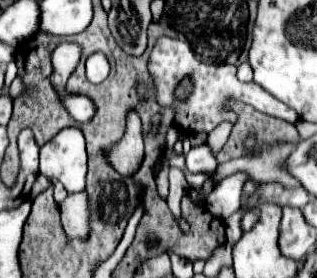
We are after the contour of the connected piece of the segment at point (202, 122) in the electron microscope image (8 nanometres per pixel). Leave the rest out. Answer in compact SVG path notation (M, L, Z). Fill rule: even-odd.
M162 36L156 41L154 49L152 49L150 57L148 57L148 73L150 73L154 89L156 89L154 91L156 103L162 105L162 107L172 107L174 109L176 127L192 127L192 131L182 131L182 133L210 133L222 121L234 123L236 115L232 111L224 109L224 101L228 97L234 97L234 99L238 99L242 103L248 103L254 109L258 109L262 113L268 113L272 117L284 119L288 123L298 121L298 115L294 113L294 109L290 109L282 101L274 99L272 95L268 95L256 83L240 83L236 79L236 67L234 65L200 63L196 59L191 45L178 39ZM186 79L192 85L192 91L184 99L178 99L174 93L176 93L178 85L182 85Z

